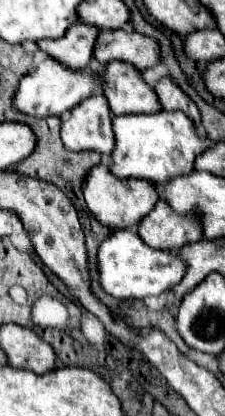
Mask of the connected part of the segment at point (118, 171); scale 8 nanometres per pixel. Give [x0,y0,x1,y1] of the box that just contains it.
[109,111,209,183]

